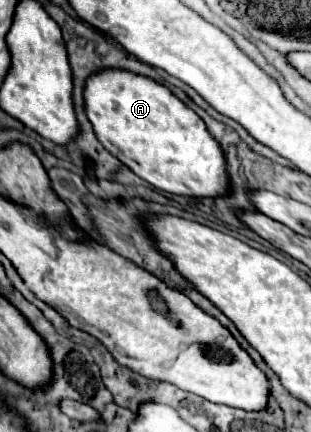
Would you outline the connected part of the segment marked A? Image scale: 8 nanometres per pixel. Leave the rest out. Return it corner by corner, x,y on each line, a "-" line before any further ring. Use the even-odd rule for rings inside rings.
101,68
85,80
83,94
85,114
93,124
97,140
139,178
159,190
179,196
215,198
225,194
229,178
225,178
225,160
221,158
221,148
217,146
217,142
213,142
213,138
209,138
201,118
189,106
185,106
167,86
123,68

